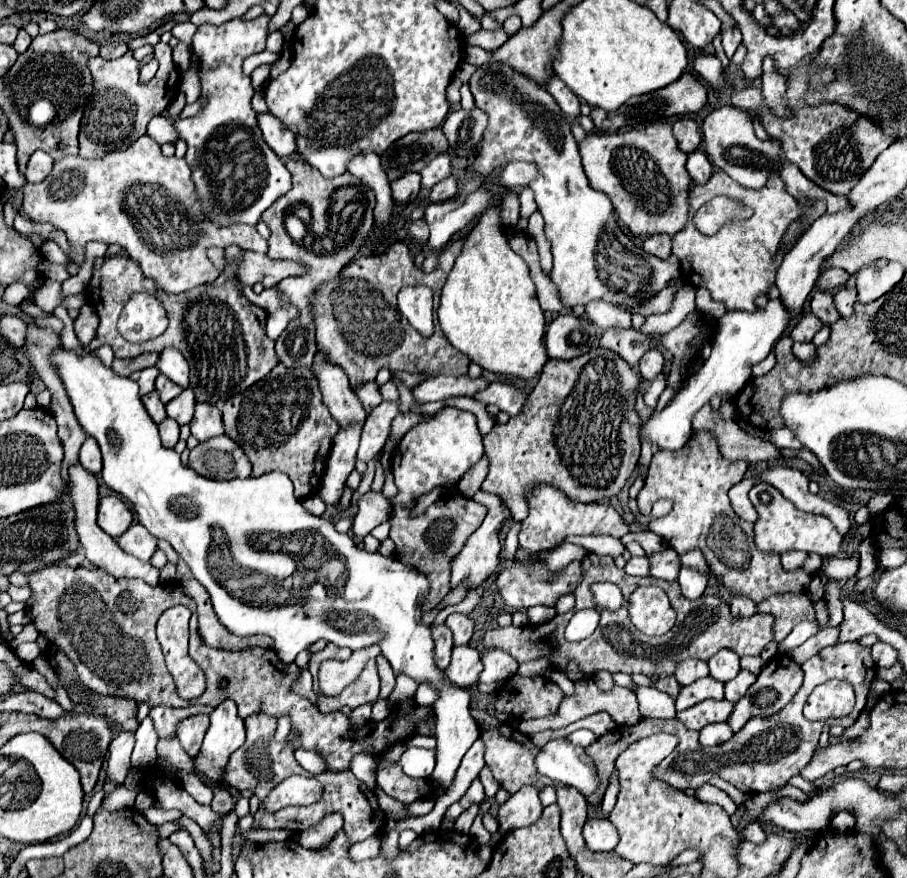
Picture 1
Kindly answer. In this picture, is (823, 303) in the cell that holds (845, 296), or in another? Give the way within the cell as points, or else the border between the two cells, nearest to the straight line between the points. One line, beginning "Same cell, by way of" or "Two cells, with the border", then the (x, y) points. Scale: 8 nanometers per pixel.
Two cells, with the border (833, 292), (832, 301), (833, 304), (836, 306), (837, 312), (839, 312), (840, 317)

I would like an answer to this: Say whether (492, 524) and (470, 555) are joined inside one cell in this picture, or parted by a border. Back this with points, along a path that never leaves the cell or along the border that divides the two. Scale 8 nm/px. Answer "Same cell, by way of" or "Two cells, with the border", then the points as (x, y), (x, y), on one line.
Same cell, by way of (480, 541)

